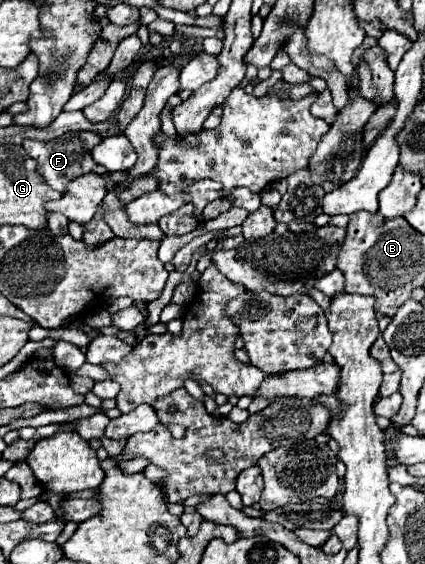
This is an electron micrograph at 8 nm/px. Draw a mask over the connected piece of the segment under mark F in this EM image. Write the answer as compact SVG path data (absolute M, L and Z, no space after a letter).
M77 131L77 133L67 133L65 137L59 137L55 141L23 141L23 149L27 151L29 157L33 157L37 161L37 173L45 179L45 183L49 187L53 187L55 191L63 193L67 189L67 185L71 183L71 179L79 177L79 175L87 175L89 171L95 171L97 163L91 157L91 149L95 145L99 145L101 135L91 133L91 131Z

